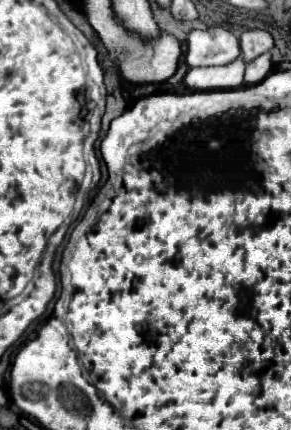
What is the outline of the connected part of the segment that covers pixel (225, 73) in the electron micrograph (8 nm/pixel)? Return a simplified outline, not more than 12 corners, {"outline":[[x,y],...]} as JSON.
{"outline":[[244,60],[226,68],[192,68],[184,82],[192,92],[236,90]]}

